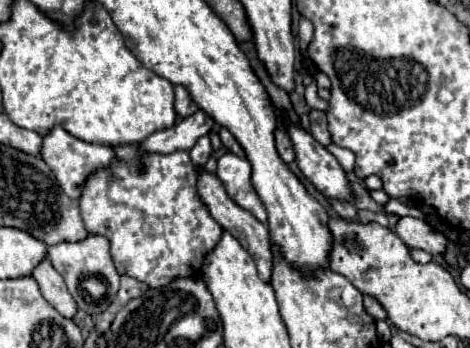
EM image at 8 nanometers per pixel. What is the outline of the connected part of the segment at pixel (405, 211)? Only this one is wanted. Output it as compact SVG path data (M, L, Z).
M390 199L386 205L384 205L384 211L386 213L392 213L392 215L398 215L398 217L402 217L402 215L412 215L412 217L420 217L420 219L426 219L426 215L418 209L418 207L404 207L400 201L396 201L396 199Z

